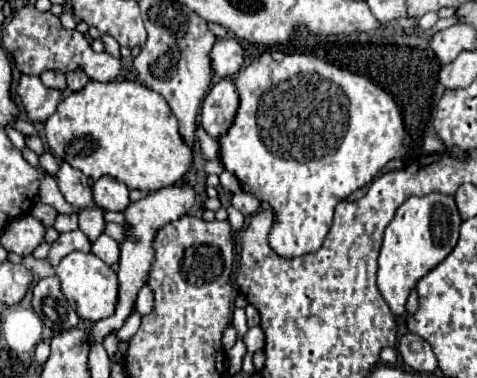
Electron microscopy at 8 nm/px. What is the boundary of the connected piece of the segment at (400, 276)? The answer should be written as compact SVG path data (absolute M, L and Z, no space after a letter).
M431 193L427 197L409 197L397 209L393 221L387 225L379 251L377 287L399 323L407 321L405 303L417 281L435 269L457 245L459 225L461 217L455 199L441 193Z

